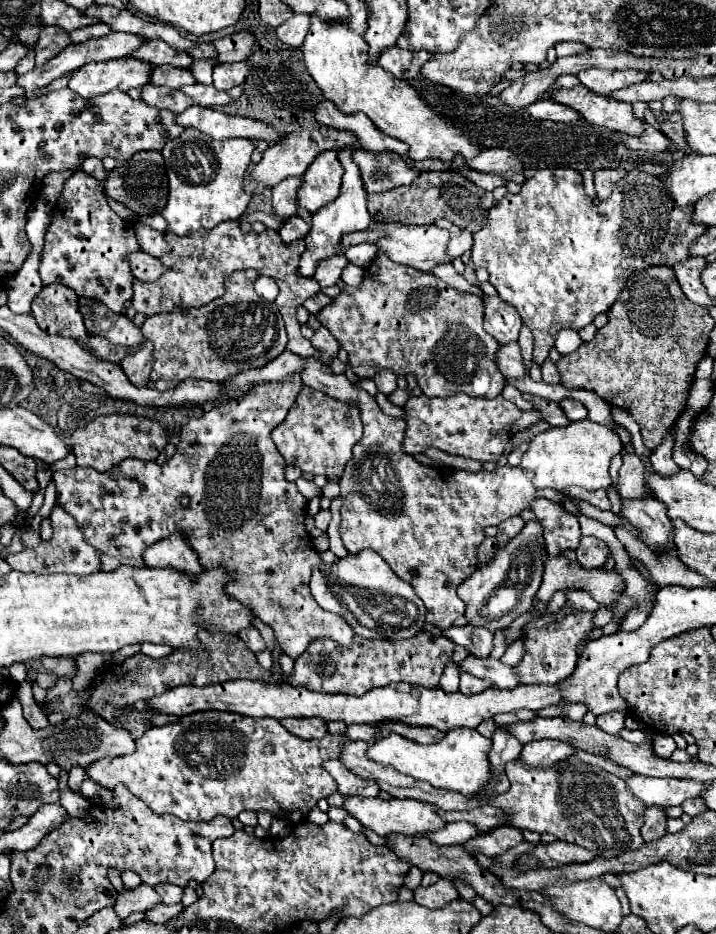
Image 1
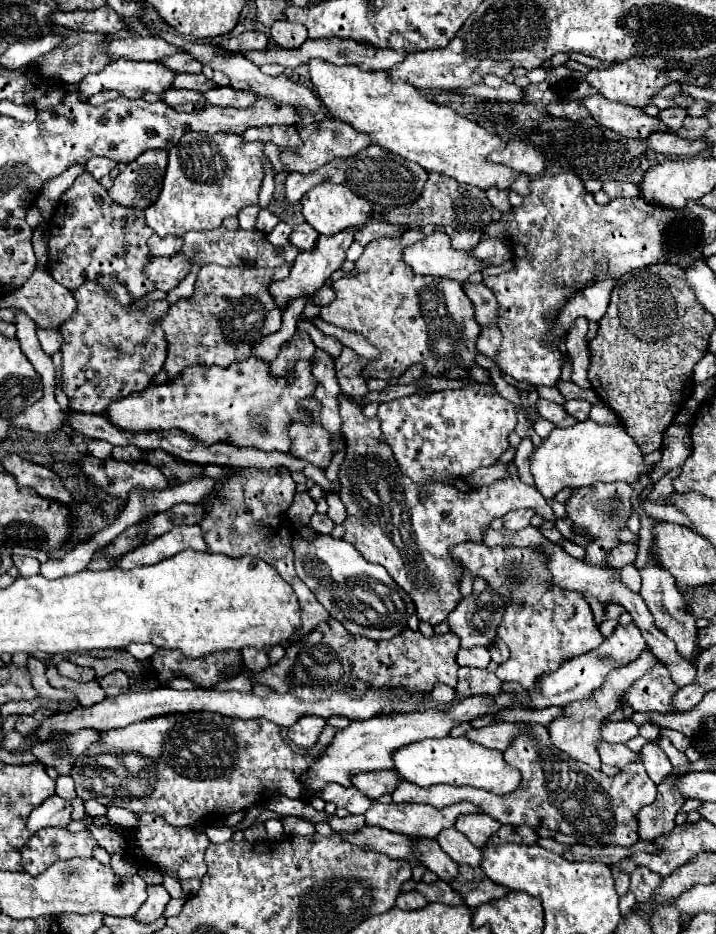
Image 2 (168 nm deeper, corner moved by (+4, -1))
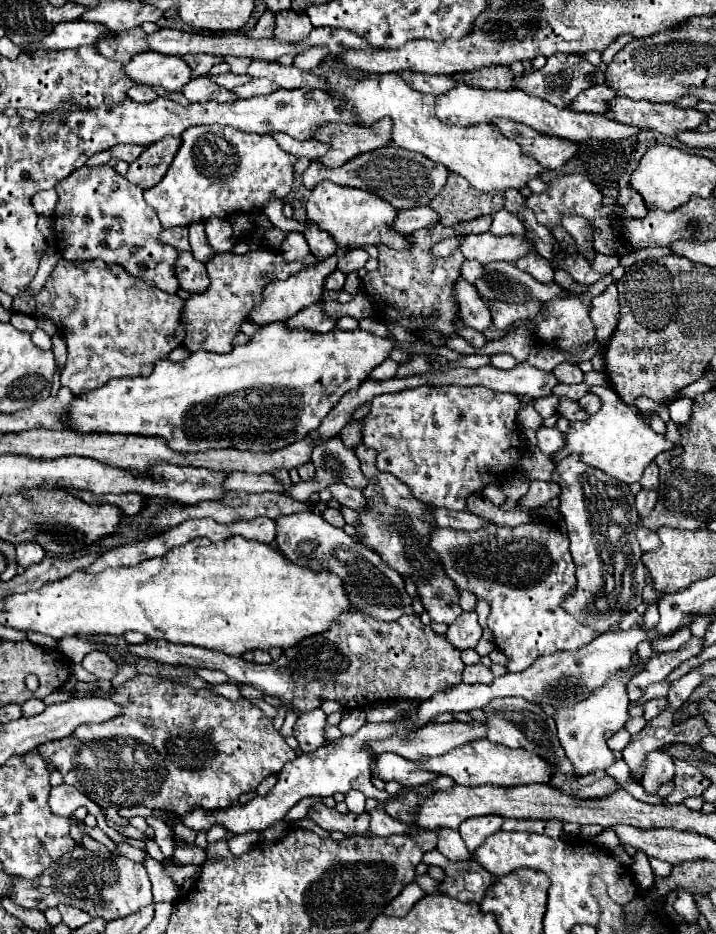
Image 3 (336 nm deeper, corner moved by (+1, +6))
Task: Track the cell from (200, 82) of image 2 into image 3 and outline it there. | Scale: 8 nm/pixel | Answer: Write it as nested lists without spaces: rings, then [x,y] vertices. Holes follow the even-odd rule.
[[[224,73],[224,75],[208,75],[208,79],[210,81],[214,81],[218,87],[222,87],[222,89],[234,89],[234,87],[238,87],[238,85],[242,85],[242,83],[246,83],[246,81],[250,81],[250,77],[248,75],[234,75],[234,73]]]

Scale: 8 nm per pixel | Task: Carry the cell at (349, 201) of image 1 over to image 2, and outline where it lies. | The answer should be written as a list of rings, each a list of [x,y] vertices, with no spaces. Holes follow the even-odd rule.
[[[351,228],[351,230],[339,232],[339,234],[329,236],[329,238],[327,238],[327,236],[321,236],[321,238],[317,240],[313,252],[301,252],[301,254],[297,256],[293,268],[291,268],[291,274],[289,274],[285,280],[273,282],[273,284],[269,286],[269,294],[273,296],[277,308],[281,308],[281,310],[287,308],[289,300],[299,298],[299,296],[311,298],[311,296],[329,280],[329,276],[331,276],[335,270],[339,270],[341,264],[345,262],[345,252],[347,252],[347,248],[343,248],[343,246],[349,246],[349,244],[353,242],[353,232],[355,232],[355,230],[357,230],[357,228]]]

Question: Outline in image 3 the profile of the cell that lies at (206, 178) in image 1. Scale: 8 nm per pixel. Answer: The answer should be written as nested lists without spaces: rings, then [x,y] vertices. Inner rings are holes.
[[[222,125],[190,127],[182,133],[182,145],[180,145],[168,173],[164,175],[164,179],[158,185],[144,191],[144,199],[158,213],[158,219],[164,229],[174,227],[174,225],[190,225],[200,219],[206,221],[210,217],[228,219],[234,213],[260,211],[270,193],[276,193],[278,197],[284,199],[284,195],[292,187],[294,163],[296,163],[296,157],[282,151],[270,135],[242,133],[230,125],[226,125],[226,127],[222,127]]]

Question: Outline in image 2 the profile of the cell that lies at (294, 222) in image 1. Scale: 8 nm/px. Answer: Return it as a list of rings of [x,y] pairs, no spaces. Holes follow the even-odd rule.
[[[305,222],[305,224],[295,226],[295,230],[291,234],[291,244],[295,244],[301,252],[307,252],[307,250],[313,250],[315,248],[317,238],[319,238],[319,232],[315,232],[315,228],[311,228]]]

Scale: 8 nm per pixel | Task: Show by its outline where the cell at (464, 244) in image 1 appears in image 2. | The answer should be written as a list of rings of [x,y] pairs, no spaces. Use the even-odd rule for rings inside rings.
[[[427,225],[409,229],[401,236],[377,238],[365,246],[363,256],[355,262],[357,276],[333,282],[337,298],[321,308],[321,320],[363,334],[375,348],[379,348],[381,356],[369,362],[373,378],[399,378],[411,364],[417,362],[421,362],[425,366],[425,374],[431,376],[469,378],[469,368],[475,364],[479,324],[475,322],[473,304],[461,284],[455,280],[417,276],[403,260],[403,250],[407,246],[423,240],[436,230],[447,232],[451,236],[451,244],[463,250],[473,250],[483,234],[482,230]],[[379,280],[383,282],[383,288],[379,288]]]

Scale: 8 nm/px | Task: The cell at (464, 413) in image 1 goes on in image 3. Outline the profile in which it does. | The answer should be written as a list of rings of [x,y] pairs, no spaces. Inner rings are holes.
[[[418,387],[402,393],[384,393],[374,397],[372,409],[364,421],[366,447],[378,451],[376,467],[388,471],[406,483],[414,497],[452,511],[466,509],[466,499],[490,483],[498,483],[504,471],[510,471],[522,453],[522,435],[516,427],[516,413],[520,411],[518,397],[512,393],[498,393],[486,387]]]

